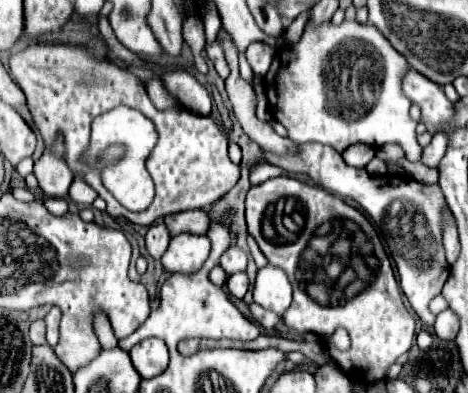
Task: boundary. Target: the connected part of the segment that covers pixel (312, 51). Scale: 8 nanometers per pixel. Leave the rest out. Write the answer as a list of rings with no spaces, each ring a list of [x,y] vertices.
[[[345,20],[339,26],[335,26],[333,22],[313,26],[311,22],[307,22],[303,36],[275,60],[279,60],[279,66],[275,72],[273,88],[271,88],[271,70],[265,76],[269,110],[273,112],[275,120],[287,128],[289,138],[295,144],[321,142],[329,144],[337,152],[343,152],[345,148],[357,142],[369,144],[373,148],[381,148],[383,144],[393,142],[405,150],[407,160],[417,162],[421,158],[421,146],[417,144],[415,138],[417,122],[411,120],[409,116],[411,102],[403,96],[401,90],[401,76],[405,72],[407,60],[389,44],[389,40],[373,24]]]

